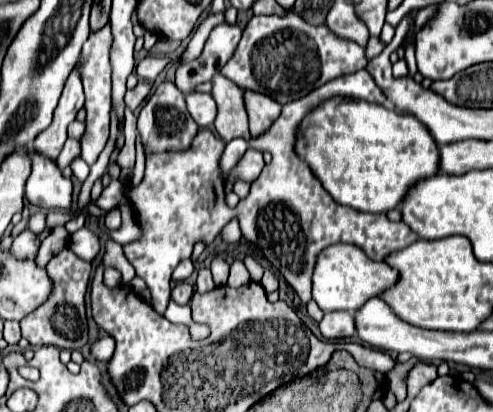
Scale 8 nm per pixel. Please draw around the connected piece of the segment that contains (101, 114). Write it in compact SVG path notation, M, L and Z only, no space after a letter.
M105 26L99 32L93 32L81 52L81 78L85 88L85 110L87 110L87 130L81 138L81 158L93 166L103 152L109 138L109 112L111 112L111 64L109 64L109 46L111 30Z

